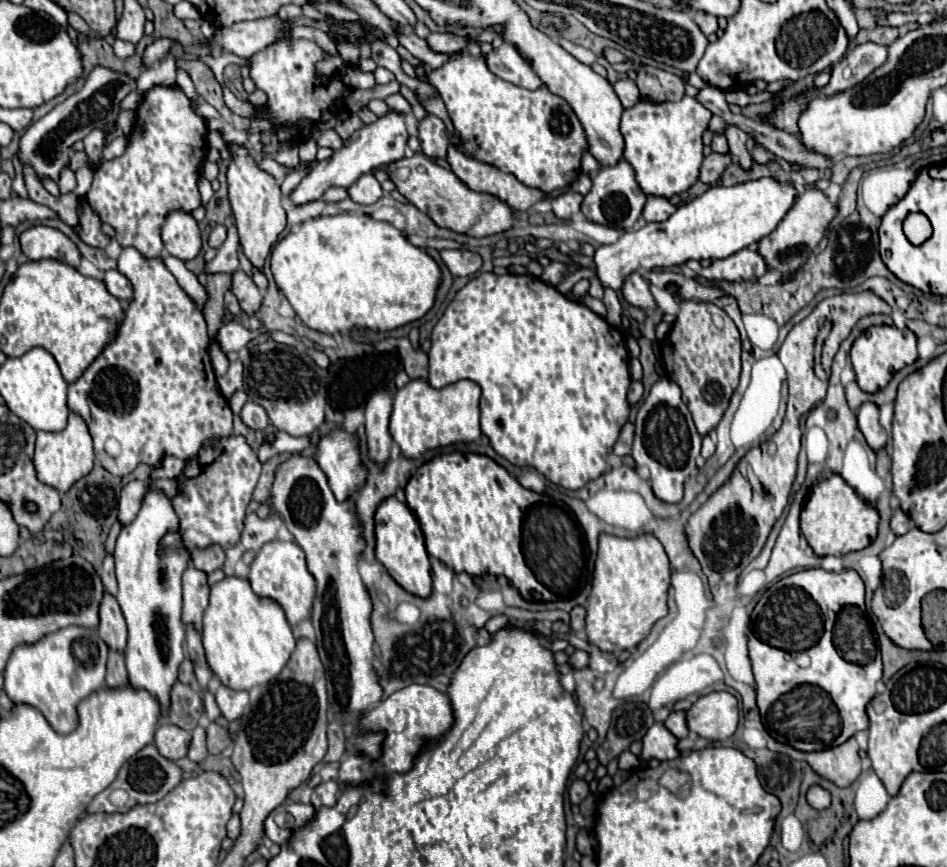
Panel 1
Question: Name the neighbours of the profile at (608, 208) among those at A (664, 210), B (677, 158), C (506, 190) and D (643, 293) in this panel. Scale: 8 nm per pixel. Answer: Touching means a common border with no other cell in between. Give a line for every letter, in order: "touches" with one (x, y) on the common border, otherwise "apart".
A: touches (644, 205)
B: touches (634, 176)
C: apart
D: apart

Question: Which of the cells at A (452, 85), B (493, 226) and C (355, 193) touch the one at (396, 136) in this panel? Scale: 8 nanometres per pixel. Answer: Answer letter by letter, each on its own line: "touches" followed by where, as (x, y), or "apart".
A: apart
B: touches (395, 159)
C: touches (358, 178)

